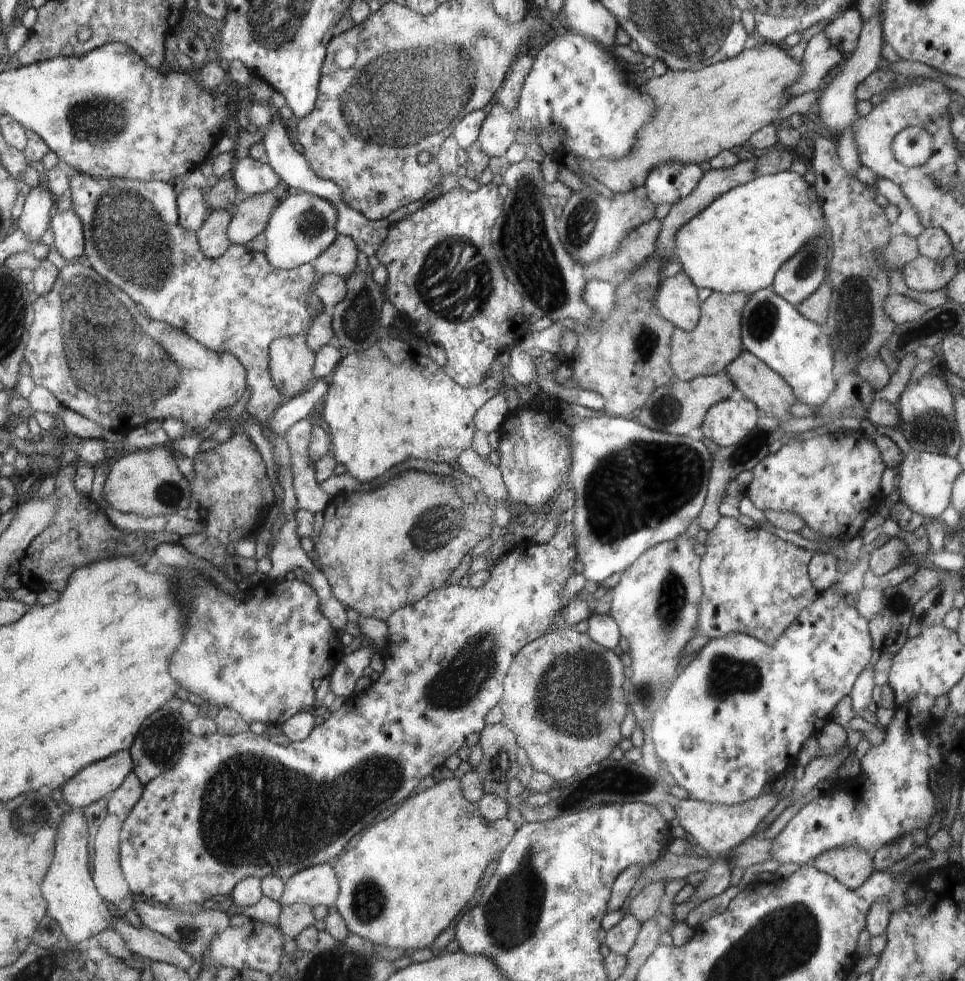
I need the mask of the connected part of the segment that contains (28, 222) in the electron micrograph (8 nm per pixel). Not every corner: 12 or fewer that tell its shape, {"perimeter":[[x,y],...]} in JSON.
{"perimeter":[[40,184],[25,188],[16,226],[38,242],[49,227],[52,193]]}

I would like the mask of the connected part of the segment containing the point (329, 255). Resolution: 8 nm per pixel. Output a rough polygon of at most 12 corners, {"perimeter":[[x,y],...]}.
{"perimeter":[[351,236],[313,260],[320,275],[348,278],[358,270],[359,248]]}

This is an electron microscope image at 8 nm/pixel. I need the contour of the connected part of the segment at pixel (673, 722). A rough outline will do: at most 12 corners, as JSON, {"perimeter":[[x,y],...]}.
{"perimeter":[[836,582],[710,639],[651,720],[694,800],[795,765],[872,656]]}

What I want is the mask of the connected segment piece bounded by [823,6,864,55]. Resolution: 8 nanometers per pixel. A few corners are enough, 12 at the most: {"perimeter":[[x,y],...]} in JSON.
{"perimeter":[[855,6],[823,31],[840,52],[857,47],[863,24]]}

